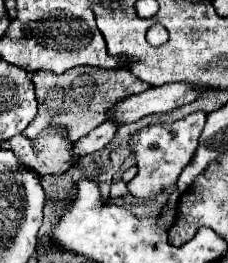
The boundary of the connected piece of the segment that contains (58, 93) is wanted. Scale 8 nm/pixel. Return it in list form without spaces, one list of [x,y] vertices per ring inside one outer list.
[[[94,66],[70,68],[64,74],[36,72],[32,76],[32,82],[38,100],[38,114],[24,132],[28,138],[36,138],[48,126],[66,126],[66,130],[70,130],[70,138],[80,140],[90,134],[96,126],[108,120],[106,112],[114,104],[150,88],[130,70],[98,70]]]

